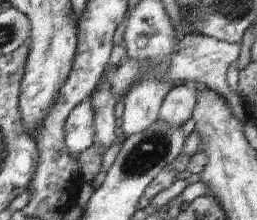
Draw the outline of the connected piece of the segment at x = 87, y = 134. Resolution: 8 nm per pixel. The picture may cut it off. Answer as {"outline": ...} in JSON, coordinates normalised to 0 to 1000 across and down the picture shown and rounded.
{"outline":[[[350,450],[307,468],[261,532],[253,655],[280,705],[311,705],[370,632],[366,491]]]}

